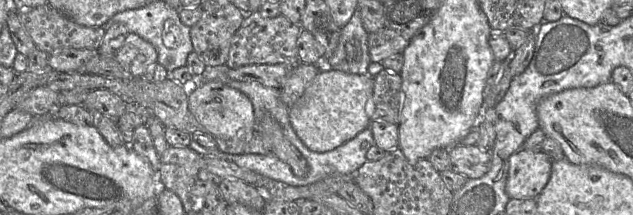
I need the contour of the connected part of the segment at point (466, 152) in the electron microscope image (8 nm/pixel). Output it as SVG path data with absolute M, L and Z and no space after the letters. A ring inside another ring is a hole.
M456 145L450 148L451 170L468 179L484 176L491 167L492 156L481 151L476 145Z

